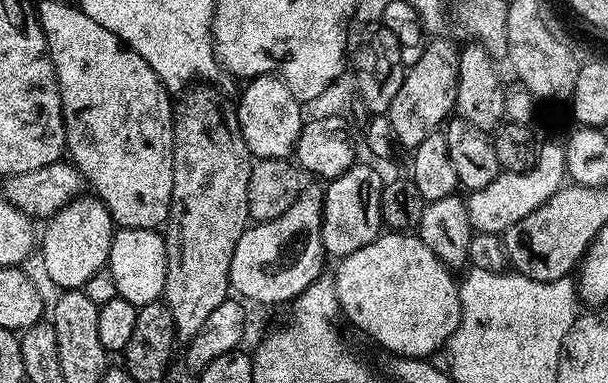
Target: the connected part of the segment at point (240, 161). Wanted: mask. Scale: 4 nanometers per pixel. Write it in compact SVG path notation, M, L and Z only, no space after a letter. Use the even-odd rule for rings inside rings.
M196 85L186 95L188 98L183 102L183 111L180 114L178 111L175 127L173 192L171 209L165 223L167 279L163 298L173 316L176 335L184 340L197 336L197 332L201 332L201 324L205 324L205 319L212 314L213 308L228 301L231 290L233 248L237 248L237 240L241 240L243 231L249 225L247 197L253 155L245 144L245 136L241 136L236 103L232 99L230 102L221 91L214 90L211 86L214 85Z

